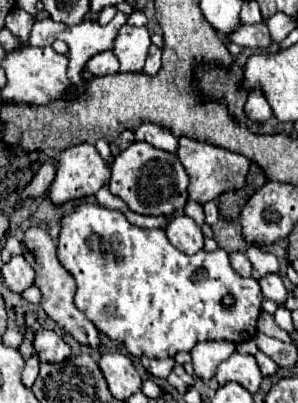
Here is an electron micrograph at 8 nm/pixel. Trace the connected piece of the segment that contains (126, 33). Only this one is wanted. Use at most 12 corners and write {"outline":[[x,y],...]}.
{"outline":[[123,25],[113,45],[121,73],[143,71],[147,27]]}

